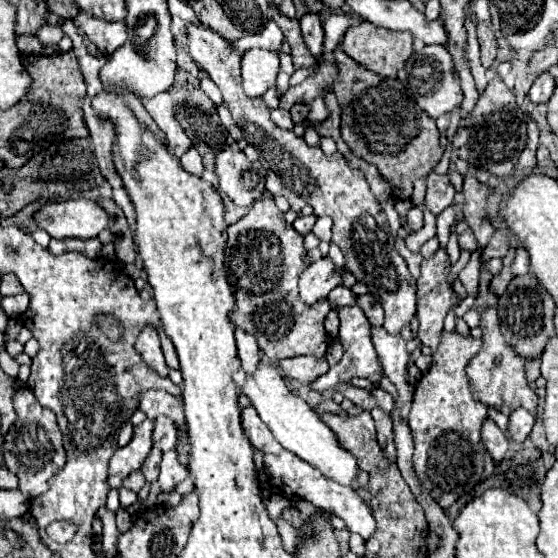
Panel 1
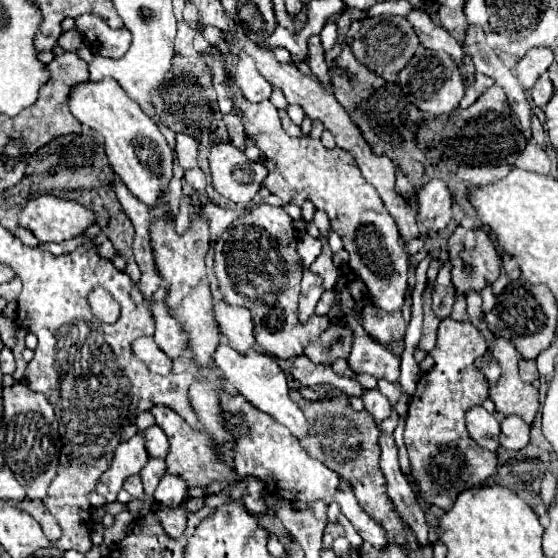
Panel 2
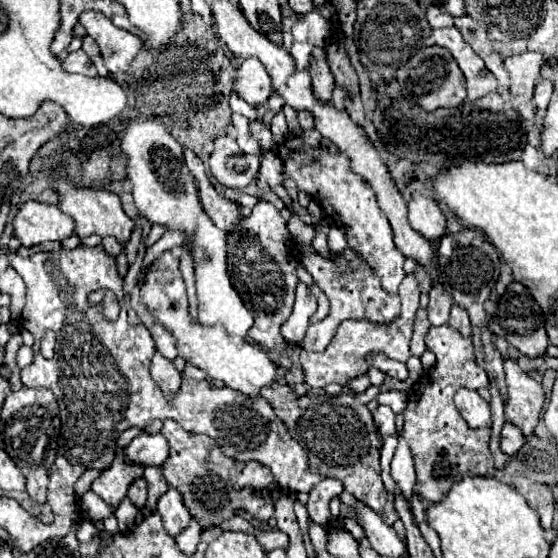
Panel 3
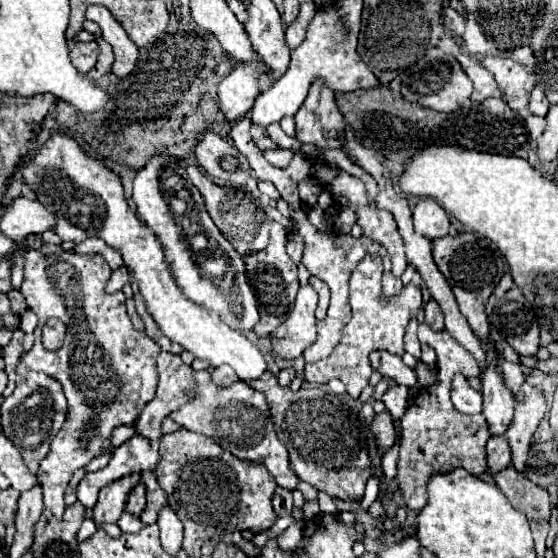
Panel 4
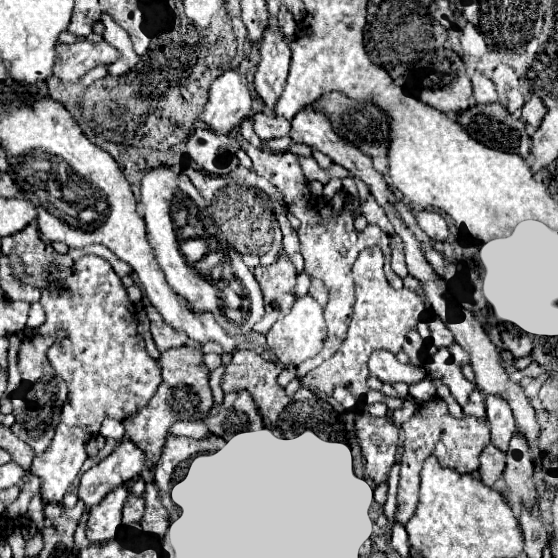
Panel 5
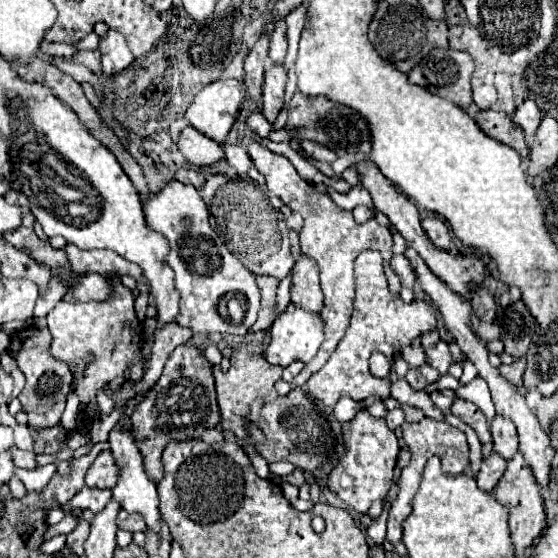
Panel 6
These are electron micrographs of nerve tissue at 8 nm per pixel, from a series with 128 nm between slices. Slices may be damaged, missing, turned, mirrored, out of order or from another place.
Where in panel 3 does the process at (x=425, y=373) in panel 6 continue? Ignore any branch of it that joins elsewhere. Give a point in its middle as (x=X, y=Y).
(x=392, y=369)

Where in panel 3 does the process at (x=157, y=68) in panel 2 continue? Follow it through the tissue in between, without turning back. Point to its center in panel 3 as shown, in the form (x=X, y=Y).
(x=150, y=2)

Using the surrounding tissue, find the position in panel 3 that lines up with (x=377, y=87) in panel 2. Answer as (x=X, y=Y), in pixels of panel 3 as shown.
(x=375, y=84)

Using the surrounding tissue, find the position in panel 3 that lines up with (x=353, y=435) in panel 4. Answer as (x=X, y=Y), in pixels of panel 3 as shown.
(x=355, y=432)

